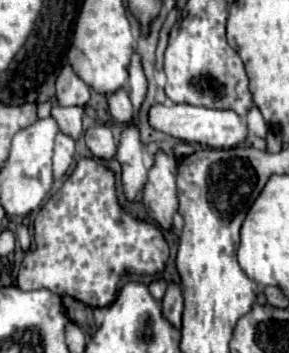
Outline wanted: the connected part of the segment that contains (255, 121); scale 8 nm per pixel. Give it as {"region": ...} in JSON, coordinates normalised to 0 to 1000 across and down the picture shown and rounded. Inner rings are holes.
{"region":[[[886,300],[858,317],[858,329],[851,329],[851,351],[858,351],[858,368],[865,368],[872,380],[886,380],[893,391],[920,391],[927,363],[920,363],[913,334],[907,334],[907,323],[900,323],[900,312],[893,312]]]}

